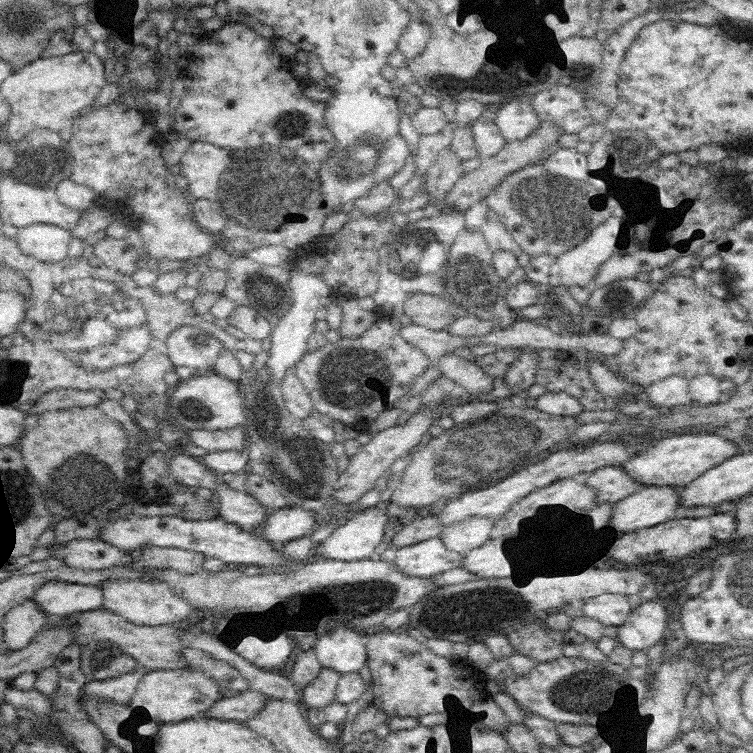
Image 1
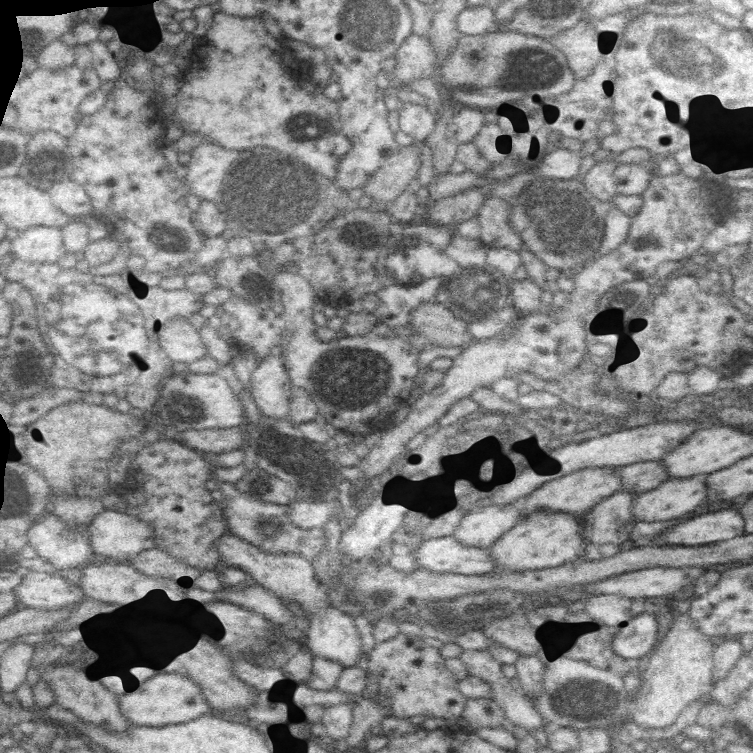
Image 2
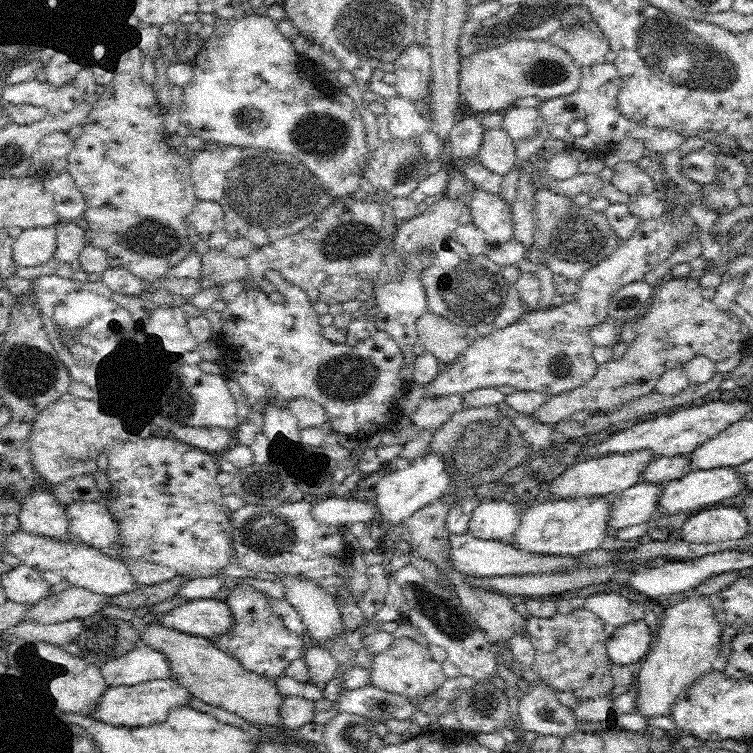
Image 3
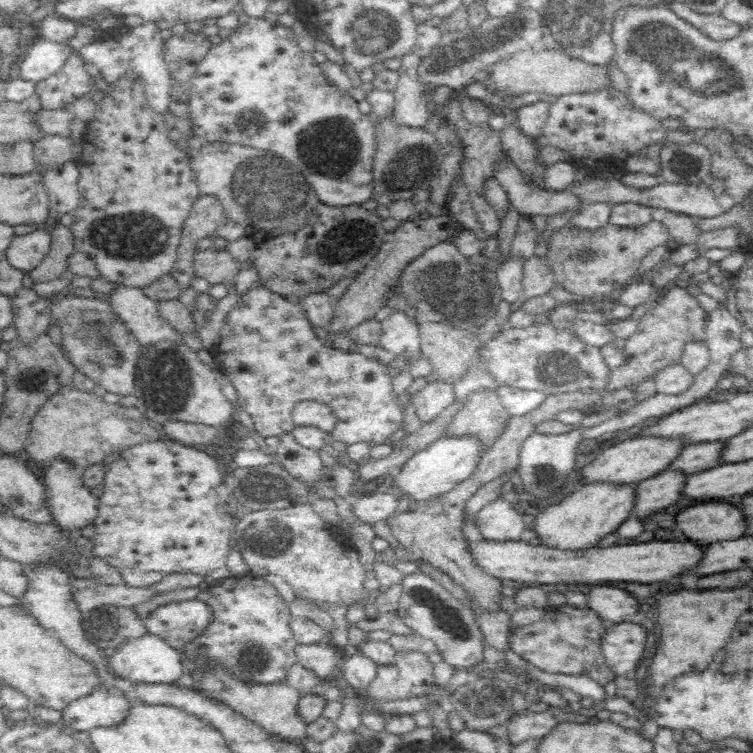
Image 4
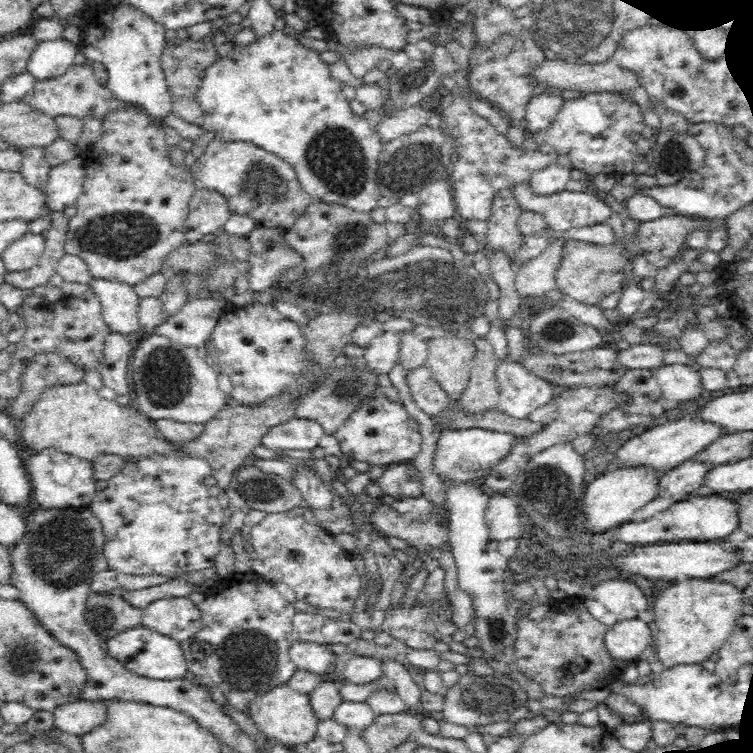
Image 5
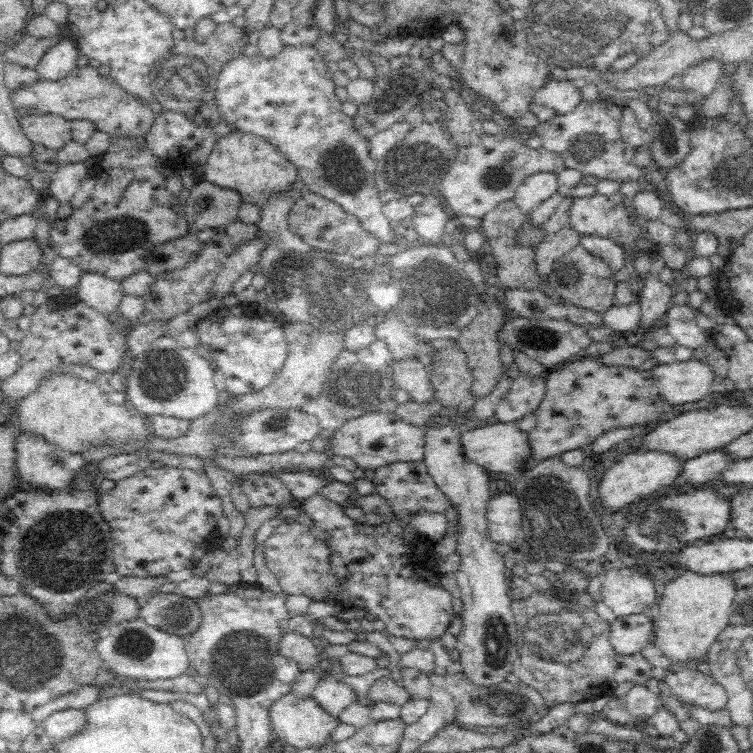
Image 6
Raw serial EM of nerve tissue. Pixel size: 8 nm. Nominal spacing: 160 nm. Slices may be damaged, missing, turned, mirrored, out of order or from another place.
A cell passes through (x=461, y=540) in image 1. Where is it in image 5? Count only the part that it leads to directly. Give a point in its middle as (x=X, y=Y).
(x=503, y=515)

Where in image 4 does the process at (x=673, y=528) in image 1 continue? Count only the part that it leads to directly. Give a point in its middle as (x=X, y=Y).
(x=709, y=523)

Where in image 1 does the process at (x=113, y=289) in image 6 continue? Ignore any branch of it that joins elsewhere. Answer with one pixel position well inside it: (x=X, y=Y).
(x=189, y=346)

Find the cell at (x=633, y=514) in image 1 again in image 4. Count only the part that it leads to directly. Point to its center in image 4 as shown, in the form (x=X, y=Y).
(x=726, y=480)

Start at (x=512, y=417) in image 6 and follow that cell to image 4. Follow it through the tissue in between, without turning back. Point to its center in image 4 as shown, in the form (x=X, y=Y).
(x=517, y=403)

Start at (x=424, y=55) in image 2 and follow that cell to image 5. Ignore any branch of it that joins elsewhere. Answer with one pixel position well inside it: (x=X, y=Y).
(x=404, y=121)

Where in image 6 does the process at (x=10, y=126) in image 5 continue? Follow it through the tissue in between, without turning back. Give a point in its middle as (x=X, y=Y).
(x=50, y=132)

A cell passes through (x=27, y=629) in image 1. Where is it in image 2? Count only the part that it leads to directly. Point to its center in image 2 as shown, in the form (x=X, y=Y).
(x=13, y=669)

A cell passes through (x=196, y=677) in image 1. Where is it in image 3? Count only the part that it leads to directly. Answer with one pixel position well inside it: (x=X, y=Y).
(x=142, y=706)

